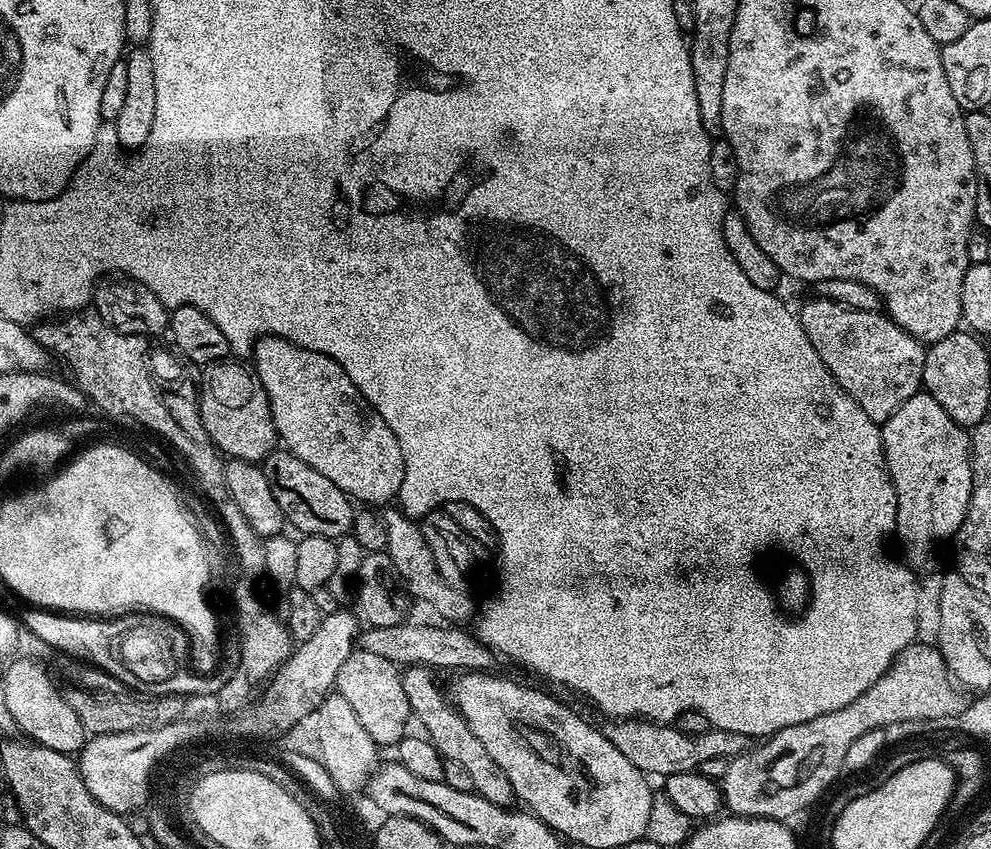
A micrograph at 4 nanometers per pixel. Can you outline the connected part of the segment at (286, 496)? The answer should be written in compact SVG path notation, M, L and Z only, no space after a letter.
M273 450L264 461L262 467L266 474L266 482L270 482L270 490L278 506L282 506L282 514L289 525L297 528L297 533L306 536L325 536L336 540L346 536L352 530L354 504L350 497L330 478L318 474L314 466L306 466L302 458L298 458L287 450Z

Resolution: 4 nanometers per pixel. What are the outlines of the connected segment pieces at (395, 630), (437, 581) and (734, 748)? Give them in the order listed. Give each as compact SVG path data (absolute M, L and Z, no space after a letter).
M405 622L398 626L365 627L359 633L358 644L370 654L379 654L382 658L390 658L397 666L422 664L433 670L440 668L460 668L464 672L482 672L491 669L494 653L491 648L480 643L475 635L463 632L460 626L442 626L435 628L432 624L412 624Z
M396 506L385 507L381 511L383 522L387 526L387 546L385 552L391 558L391 564L395 567L403 589L409 597L424 602L430 606L440 617L450 624L464 624L475 615L476 605L470 595L466 594L463 587L446 582L437 574L434 565L434 556L427 545L421 532L419 523Z
M633 718L630 720L616 720L609 728L606 735L638 770L649 777L663 778L670 774L682 774L683 772L695 772L702 766L702 762L710 758L722 758L730 761L748 751L752 746L752 738L744 734L734 734L734 730L722 730L721 728L709 728L705 733L691 736L680 733L672 724L653 724L650 720Z

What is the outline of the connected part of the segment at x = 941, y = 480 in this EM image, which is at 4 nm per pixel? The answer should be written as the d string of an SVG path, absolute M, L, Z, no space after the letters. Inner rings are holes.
M926 391L915 392L888 420L883 421L880 429L884 461L896 491L896 527L894 536L900 539L904 551L903 563L921 577L928 576L936 568L936 547L943 540L951 541L966 518L968 503L972 497L972 446L969 433Z

